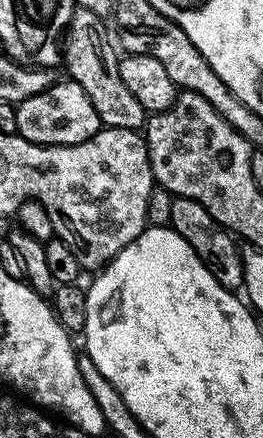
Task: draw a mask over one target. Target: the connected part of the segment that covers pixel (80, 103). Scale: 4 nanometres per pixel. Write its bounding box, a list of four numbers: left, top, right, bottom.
[16,81,102,147]

